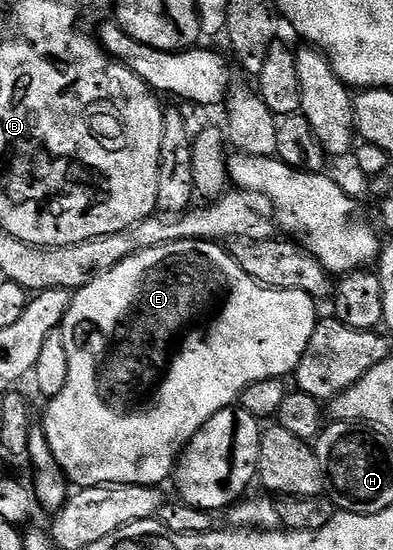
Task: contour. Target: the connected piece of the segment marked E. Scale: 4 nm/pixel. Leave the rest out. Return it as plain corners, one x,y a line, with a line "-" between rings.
171,241
168,245
159,245
127,257
118,263
106,275
98,275
94,283
86,283
86,287
72,293
72,302
64,316
64,324
60,326
62,339
66,342
66,360
70,363
70,371
66,374
66,387
58,391
56,397
47,402
48,410
44,413
42,426
50,450
54,458
67,474
73,486
86,485
155,485
163,486
164,480
173,476
180,454
187,447
188,441
194,439
198,430
218,417
223,409
235,406
239,402
242,391
262,379
278,377
281,379
295,374
298,363
310,343
310,335
314,335
318,314
316,314
317,298
306,291
294,289
272,289
260,285
239,266
228,253
223,244
214,241

